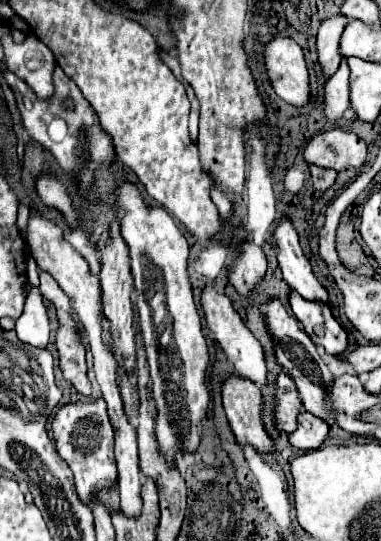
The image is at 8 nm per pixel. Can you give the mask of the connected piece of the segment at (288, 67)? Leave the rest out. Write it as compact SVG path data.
M275 36L263 48L265 70L275 94L293 106L309 104L309 72L303 50L291 38Z

